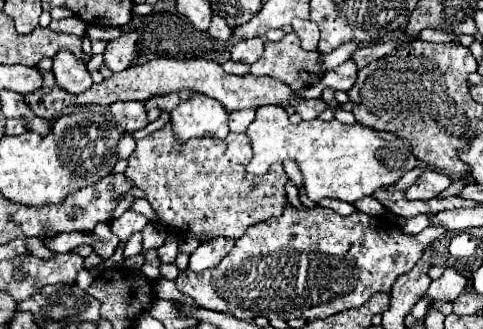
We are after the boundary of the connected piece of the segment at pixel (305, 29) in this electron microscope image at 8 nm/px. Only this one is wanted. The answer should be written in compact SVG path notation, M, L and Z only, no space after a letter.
M296 19L296 21L292 21L292 29L300 37L300 45L306 51L316 51L316 45L318 45L318 39L320 39L320 29L314 21Z

